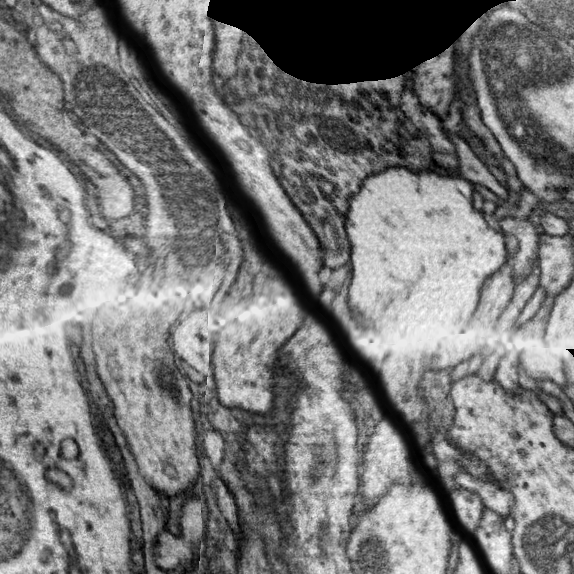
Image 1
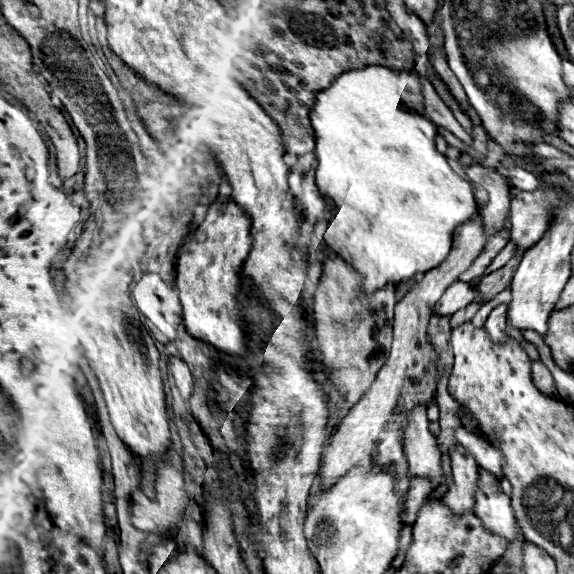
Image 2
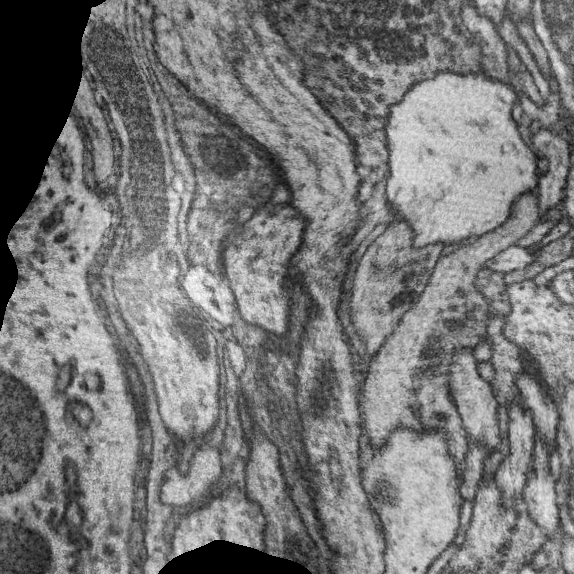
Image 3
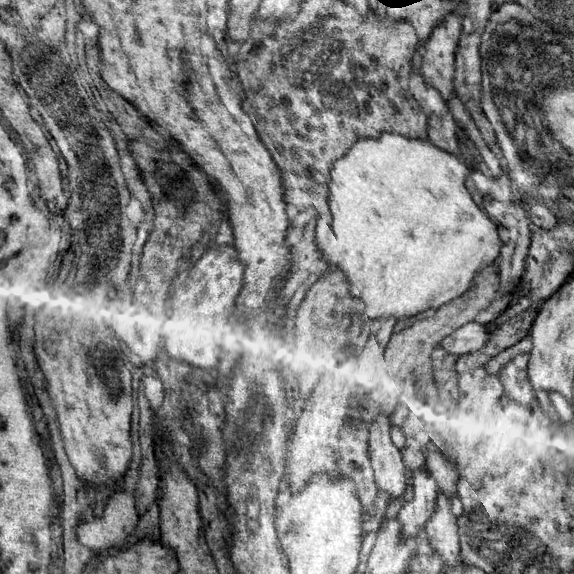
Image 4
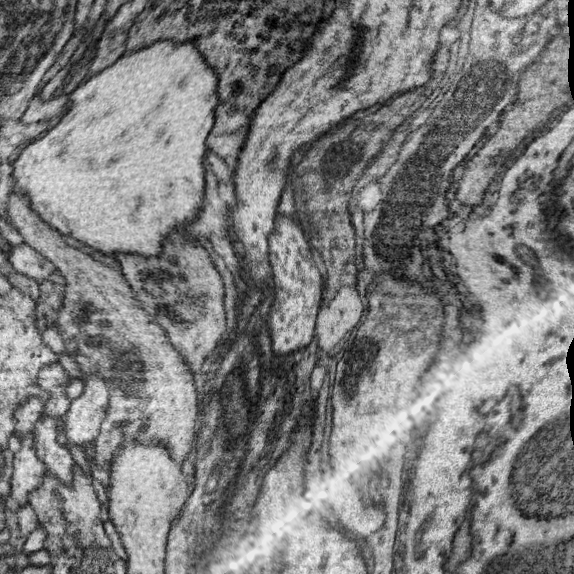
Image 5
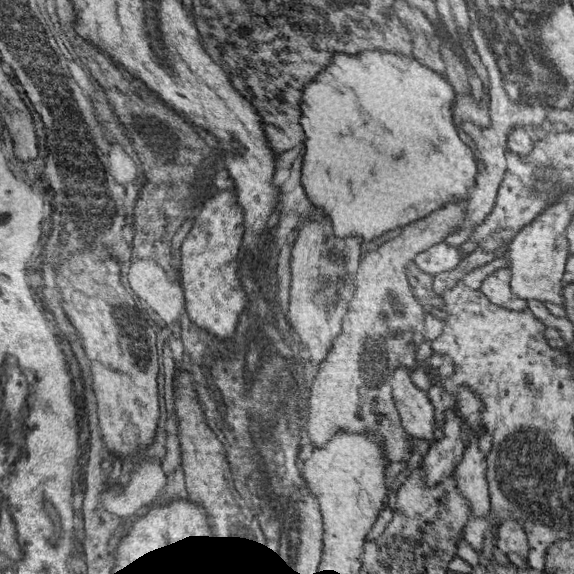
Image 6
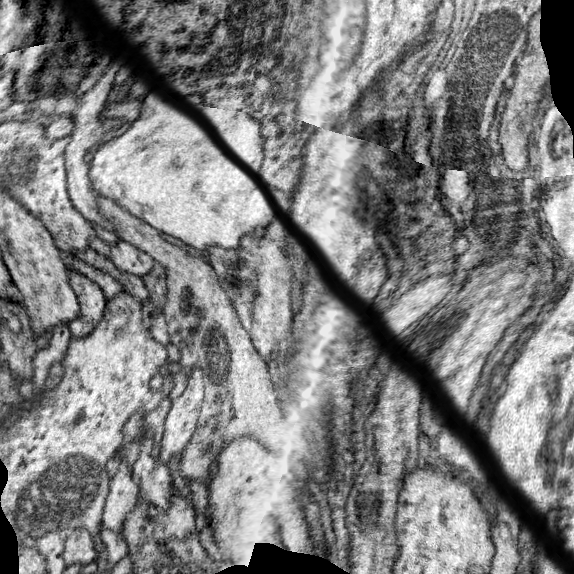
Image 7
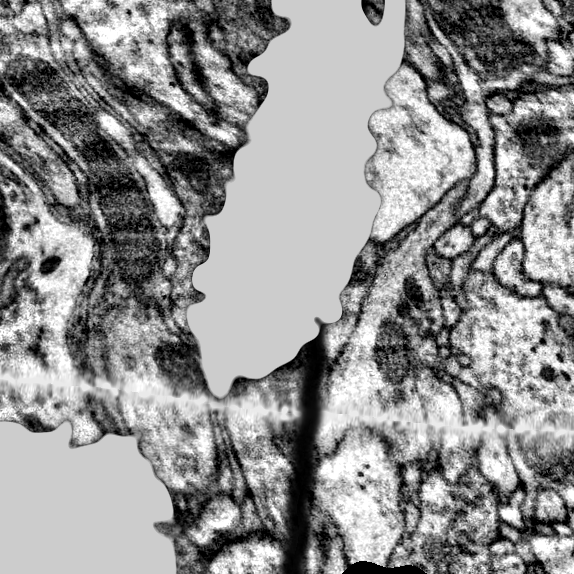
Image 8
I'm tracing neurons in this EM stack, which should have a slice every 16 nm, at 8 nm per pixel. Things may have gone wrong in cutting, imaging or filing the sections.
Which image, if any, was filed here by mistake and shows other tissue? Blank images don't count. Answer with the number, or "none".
none

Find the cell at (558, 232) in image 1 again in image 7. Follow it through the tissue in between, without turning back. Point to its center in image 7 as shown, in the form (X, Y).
(62, 128)

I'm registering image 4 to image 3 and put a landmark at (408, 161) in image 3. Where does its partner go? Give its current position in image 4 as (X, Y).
(354, 224)

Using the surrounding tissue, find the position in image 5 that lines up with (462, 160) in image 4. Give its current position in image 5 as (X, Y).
(82, 83)

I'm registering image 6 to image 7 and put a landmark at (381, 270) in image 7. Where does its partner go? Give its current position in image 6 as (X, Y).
(187, 241)

